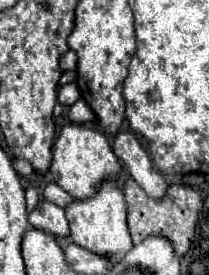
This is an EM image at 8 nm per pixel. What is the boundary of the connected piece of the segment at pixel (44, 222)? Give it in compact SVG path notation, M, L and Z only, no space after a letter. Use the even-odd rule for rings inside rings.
M50 201L40 203L30 213L30 225L40 229L40 231L44 231L44 233L54 235L54 237L68 237L68 233L70 233L64 209L54 205L54 203L50 203Z

